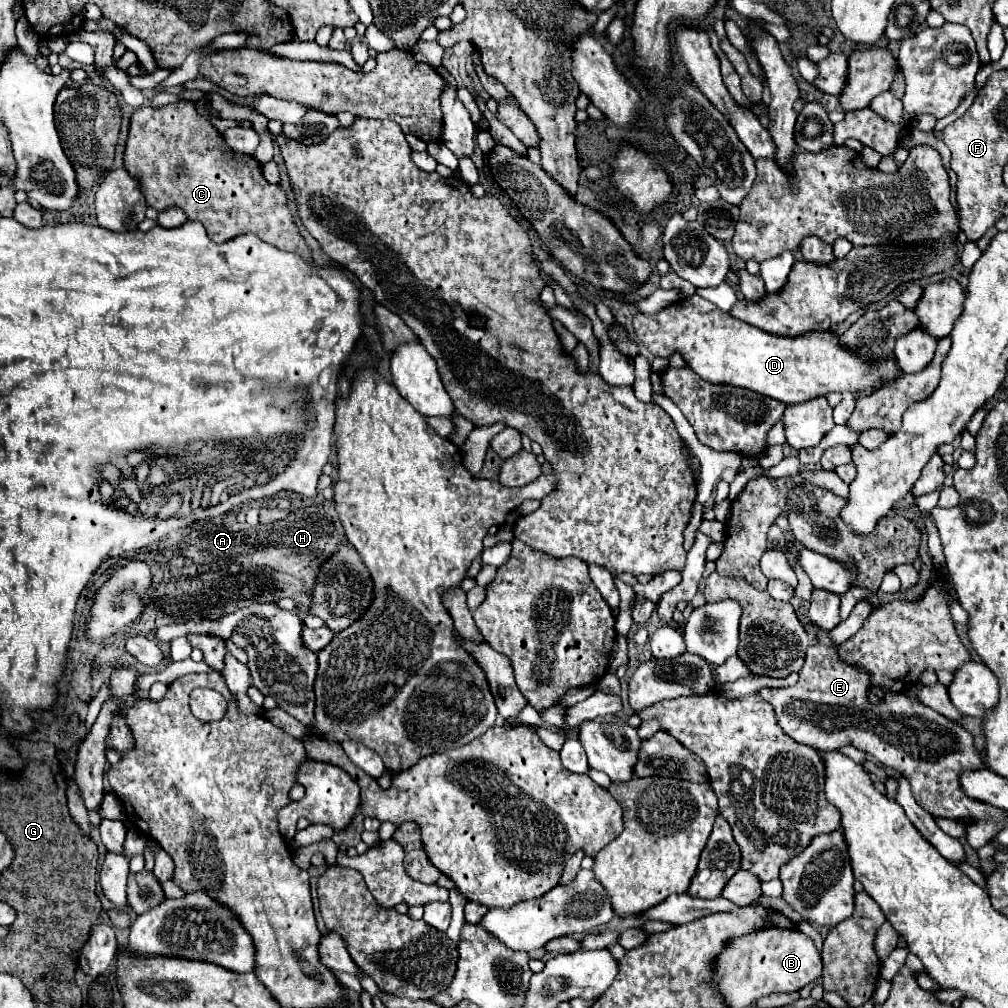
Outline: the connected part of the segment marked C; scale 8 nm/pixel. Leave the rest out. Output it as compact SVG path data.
M180 98L160 110L136 108L130 120L124 168L140 182L148 206L158 212L170 206L182 208L188 220L200 220L206 226L214 242L252 232L280 250L294 250L306 260L310 258L310 248L302 242L286 206L286 194L280 186L264 180L256 158L230 150L222 134L196 114L192 100Z

